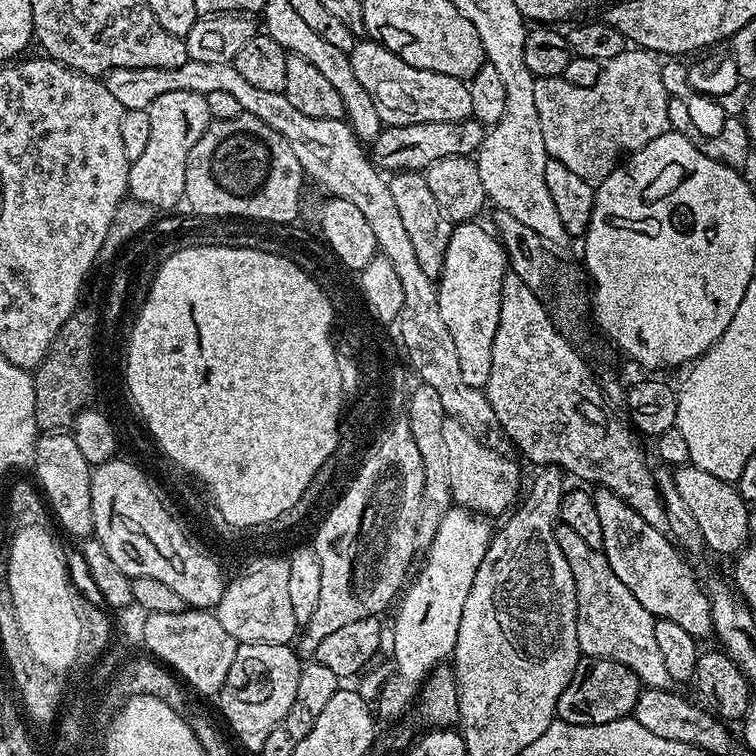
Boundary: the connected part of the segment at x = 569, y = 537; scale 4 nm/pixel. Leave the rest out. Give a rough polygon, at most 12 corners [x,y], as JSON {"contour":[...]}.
{"contour":[[574,530],[556,541],[574,574],[578,646],[649,688],[673,683],[657,619]]}

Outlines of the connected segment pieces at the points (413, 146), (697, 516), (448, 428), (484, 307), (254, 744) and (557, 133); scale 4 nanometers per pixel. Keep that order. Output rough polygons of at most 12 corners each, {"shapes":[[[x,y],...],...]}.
{"shapes":[[[475,118],[383,127],[372,142],[381,171],[423,171],[472,156]],[[692,463],[672,472],[700,540],[735,557],[748,542],[749,501],[733,481]],[[457,420],[442,422],[453,501],[503,517],[519,466]],[[458,224],[436,286],[462,382],[487,389],[502,278],[499,239]],[[240,644],[218,694],[244,748],[259,754],[290,714],[295,647]],[[661,61],[537,78],[549,157],[599,182],[669,131]]]}

